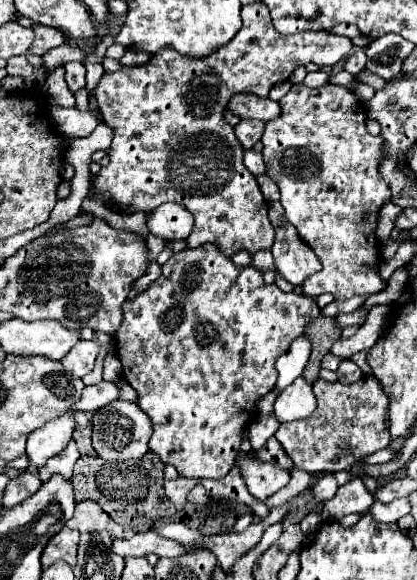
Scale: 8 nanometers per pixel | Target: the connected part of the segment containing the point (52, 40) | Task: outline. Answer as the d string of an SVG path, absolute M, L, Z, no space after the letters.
M33 25L33 31L35 31L35 41L29 49L31 55L45 55L49 49L59 47L67 41L67 35L63 35L63 31L55 31L53 27Z

